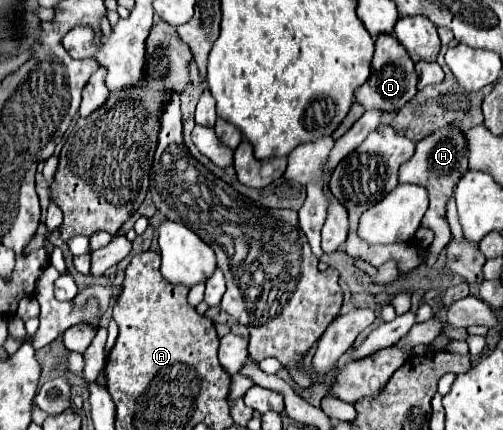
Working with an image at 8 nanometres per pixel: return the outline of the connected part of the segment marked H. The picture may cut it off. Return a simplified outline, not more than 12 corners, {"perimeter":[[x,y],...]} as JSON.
{"perimeter":[[446,126],[416,144],[400,182],[430,194],[422,226],[434,266],[450,240],[446,202],[468,168],[464,136]]}

